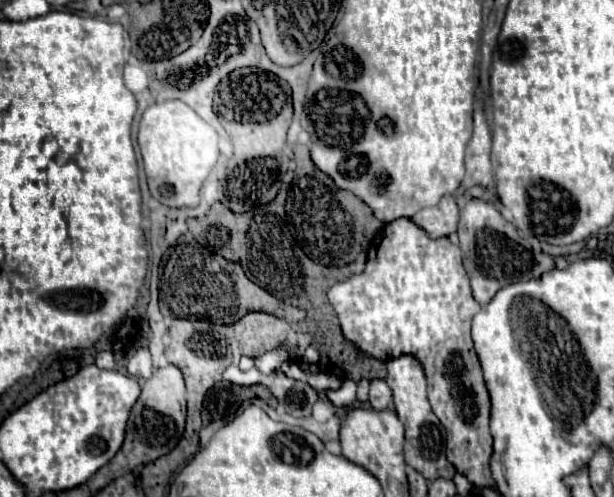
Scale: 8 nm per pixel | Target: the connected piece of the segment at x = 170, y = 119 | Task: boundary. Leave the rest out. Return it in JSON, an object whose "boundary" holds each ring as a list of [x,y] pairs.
{"boundary":[[[166,100],[164,104],[154,104],[144,110],[138,144],[152,196],[172,208],[198,206],[200,186],[220,156],[216,130],[182,100]]]}

